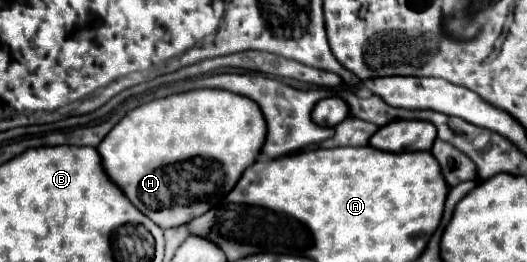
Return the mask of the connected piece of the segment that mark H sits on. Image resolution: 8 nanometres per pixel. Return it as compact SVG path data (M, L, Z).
M194 89L154 99L132 109L104 137L98 145L98 153L102 155L104 171L118 187L122 187L126 197L158 227L168 229L184 225L218 205L218 201L234 189L242 173L258 159L262 141L266 141L266 121L262 121L262 111L254 101L226 89Z

